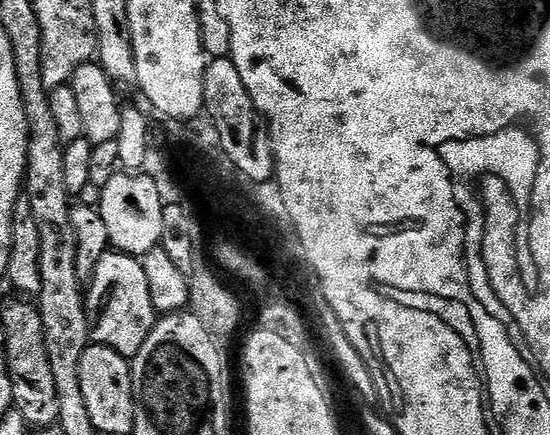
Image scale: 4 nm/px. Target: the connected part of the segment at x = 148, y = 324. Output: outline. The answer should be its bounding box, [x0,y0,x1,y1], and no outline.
[84,251,156,359]

